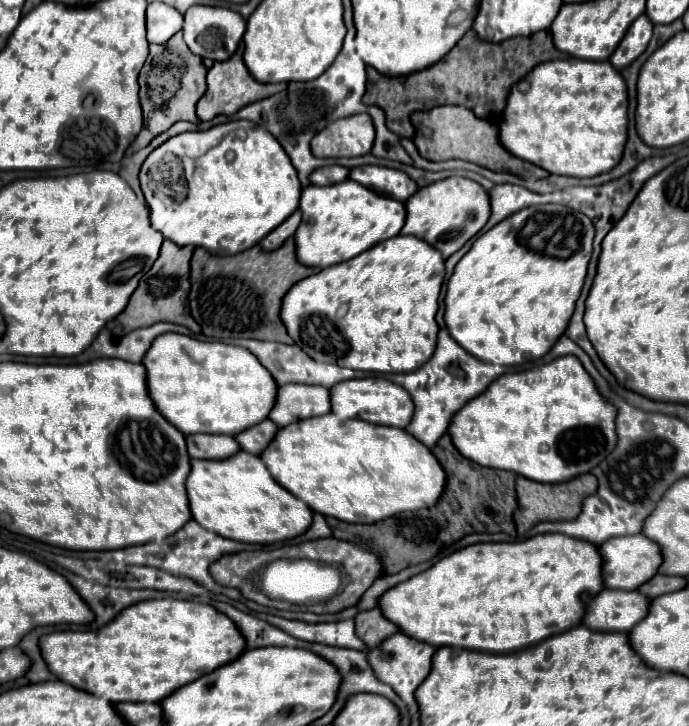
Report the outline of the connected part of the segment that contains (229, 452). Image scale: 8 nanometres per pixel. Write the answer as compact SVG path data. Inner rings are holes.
M192 434L186 436L188 452L192 458L200 460L224 460L240 452L240 444L232 436L214 436L214 434Z

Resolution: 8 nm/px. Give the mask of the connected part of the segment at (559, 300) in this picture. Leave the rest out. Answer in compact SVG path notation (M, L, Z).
M560 204L530 206L496 224L474 242L470 252L456 264L448 282L444 320L450 336L478 360L496 366L518 366L524 362L524 356L526 360L542 358L564 334L568 320L572 318L588 272L592 240L592 220L582 212L574 212Z

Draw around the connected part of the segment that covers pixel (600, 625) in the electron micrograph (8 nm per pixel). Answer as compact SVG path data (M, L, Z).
M604 590L588 604L582 624L602 632L630 632L650 608L652 598L632 590Z

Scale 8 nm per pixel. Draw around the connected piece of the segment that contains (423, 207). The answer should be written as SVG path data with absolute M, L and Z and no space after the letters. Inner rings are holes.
M450 176L420 188L406 202L406 210L408 210L408 216L406 216L402 234L426 238L426 234L434 228L434 248L442 252L444 258L450 258L472 236L476 236L484 228L490 216L490 200L488 200L488 192L478 182L462 176Z

